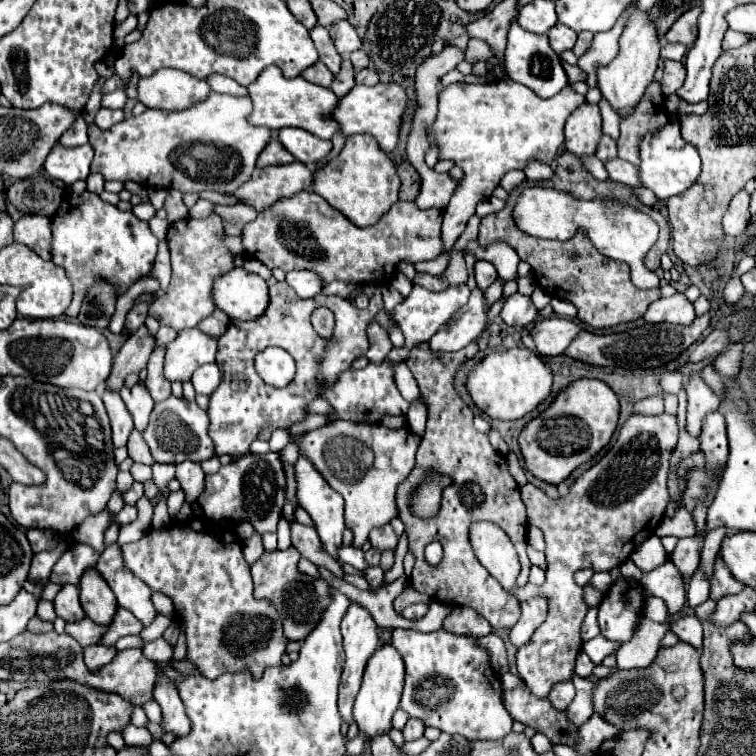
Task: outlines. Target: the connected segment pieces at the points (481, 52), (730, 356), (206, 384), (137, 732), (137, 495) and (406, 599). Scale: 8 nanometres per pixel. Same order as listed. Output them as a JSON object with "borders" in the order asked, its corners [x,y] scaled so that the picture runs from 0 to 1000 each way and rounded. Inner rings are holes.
{"borders":[[[[622,53],[614,77],[616,77],[616,82],[630,85],[630,82],[635,82],[635,79],[651,77],[651,69],[648,69],[648,61],[646,61],[643,56],[638,56],[638,53]]],[[[984,450],[971,452],[963,466],[958,466],[955,471],[947,474],[947,492],[952,492],[960,500],[971,500],[979,492],[981,484],[981,474],[984,474]]],[[[286,481],[265,484],[254,497],[254,508],[257,508],[259,519],[270,521],[270,524],[278,524],[288,513],[291,505],[294,505],[294,495]]],[[[172,960],[167,963],[167,968],[161,968],[161,974],[169,987],[198,987],[201,984],[201,971],[193,963]]],[[[177,640],[172,648],[161,651],[164,667],[175,667],[175,669],[180,669],[180,664],[183,664],[188,656],[190,656],[190,643],[188,643],[188,640]]],[[[537,778],[524,794],[521,794],[521,807],[524,810],[532,810],[537,802],[542,802],[545,796],[569,796],[569,788],[558,788],[556,783],[550,783],[550,780],[545,780],[545,778]]]]}

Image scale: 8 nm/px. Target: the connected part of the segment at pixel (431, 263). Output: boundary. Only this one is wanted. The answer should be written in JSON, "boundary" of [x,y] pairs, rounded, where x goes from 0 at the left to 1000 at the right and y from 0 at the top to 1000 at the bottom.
{"boundary":[[[579,339],[574,344],[561,344],[561,347],[553,347],[548,354],[553,360],[563,360],[563,362],[582,362],[593,352],[593,341],[595,339]]]}

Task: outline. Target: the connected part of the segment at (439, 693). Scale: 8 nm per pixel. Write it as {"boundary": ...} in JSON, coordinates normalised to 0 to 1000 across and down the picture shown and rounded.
{"boundary":[[[524,831],[519,836],[519,852],[534,870],[537,878],[537,902],[529,926],[529,937],[542,947],[561,955],[561,960],[574,960],[593,971],[608,971],[619,979],[661,979],[677,968],[677,947],[664,929],[664,905],[661,892],[653,889],[648,878],[648,865],[630,844],[603,841],[590,833],[577,836],[553,836]]]}

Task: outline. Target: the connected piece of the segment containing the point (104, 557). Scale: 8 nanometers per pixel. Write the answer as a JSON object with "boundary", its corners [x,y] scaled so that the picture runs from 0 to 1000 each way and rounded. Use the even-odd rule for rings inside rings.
{"boundary":[[[156,720],[143,722],[132,733],[127,754],[143,770],[148,783],[153,786],[156,799],[161,804],[169,804],[185,820],[185,825],[193,831],[206,817],[206,807],[204,807],[201,794],[198,794],[201,780],[193,778],[193,772],[188,772],[188,767],[172,762],[172,757],[167,757],[167,751],[161,751],[159,733],[161,730],[159,730]]]}

